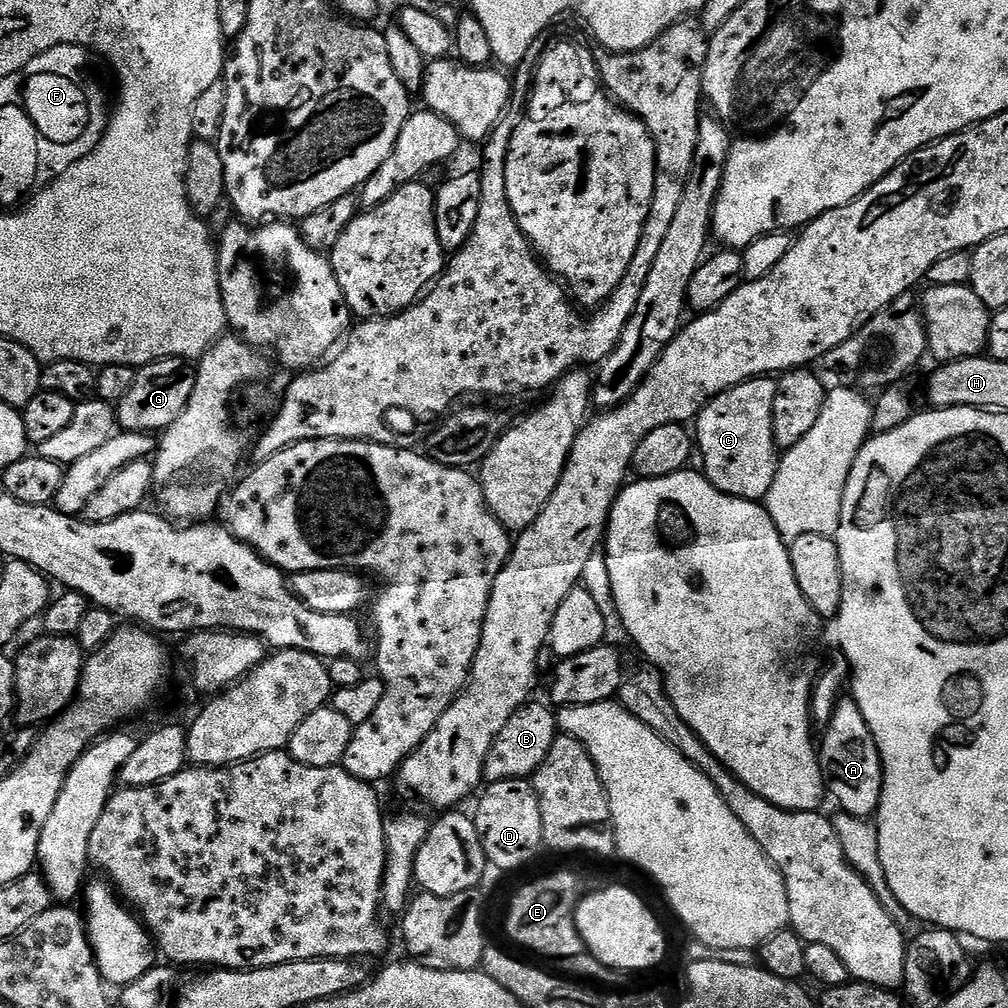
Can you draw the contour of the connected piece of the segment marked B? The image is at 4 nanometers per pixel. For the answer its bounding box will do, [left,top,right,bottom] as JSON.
[484,702,558,784]

